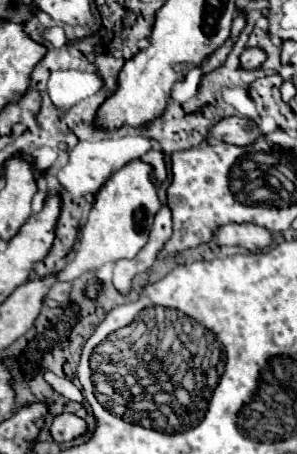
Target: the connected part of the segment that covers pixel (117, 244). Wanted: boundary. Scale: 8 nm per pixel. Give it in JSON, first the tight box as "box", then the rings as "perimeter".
{"box":[58,161,162,281],"perimeter":[[[130,161],[120,171],[116,171],[110,181],[98,191],[80,235],[80,249],[74,261],[58,271],[58,281],[76,281],[80,277],[90,277],[106,263],[114,263],[118,259],[132,259],[138,255],[138,251],[148,241],[154,215],[162,207],[156,185],[150,179],[150,171],[150,165],[146,165],[144,161]]]}

